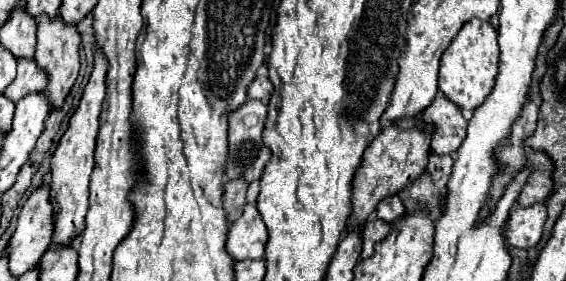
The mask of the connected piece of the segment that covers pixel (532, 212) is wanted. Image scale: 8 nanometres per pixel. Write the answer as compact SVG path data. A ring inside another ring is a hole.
M533 204L529 208L515 206L511 210L503 236L509 242L509 246L531 250L541 240L545 220L547 220L545 204Z

